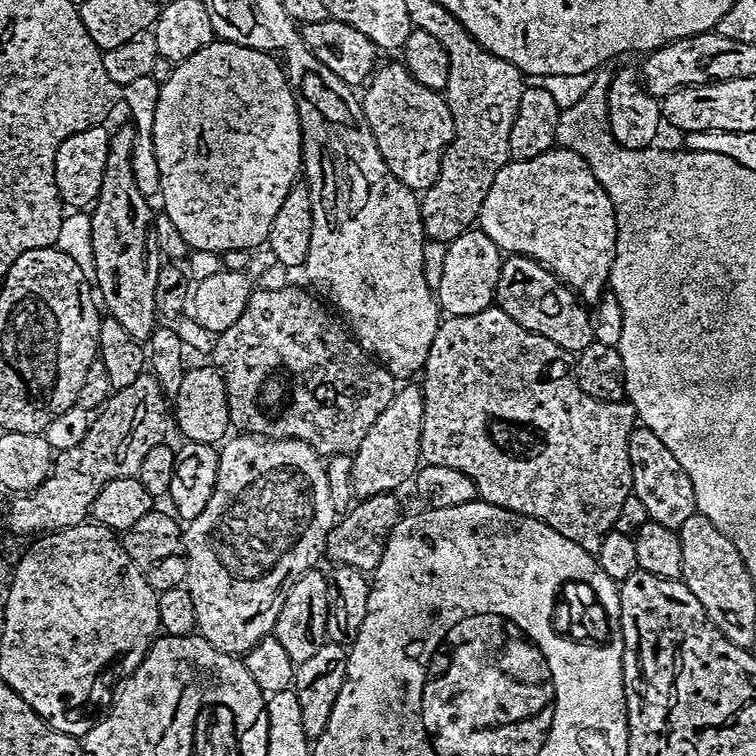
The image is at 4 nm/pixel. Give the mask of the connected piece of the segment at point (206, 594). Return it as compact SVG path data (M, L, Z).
M236 434L223 441L218 462L218 482L214 486L214 494L210 494L210 502L206 502L206 510L198 514L198 518L187 521L184 550L188 554L188 578L186 587L190 598L194 598L194 614L199 635L210 642L218 650L239 657L252 649L264 636L275 629L276 619L282 610L282 602L286 598L288 588L302 574L313 571L316 564L325 555L327 535L338 520L334 502L330 502L330 486L326 486L326 464L320 453L315 452L309 444L301 440L270 440L262 436Z

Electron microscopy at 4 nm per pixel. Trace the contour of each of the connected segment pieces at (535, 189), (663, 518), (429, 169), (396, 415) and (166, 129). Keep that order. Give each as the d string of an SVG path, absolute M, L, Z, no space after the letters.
M554 146L550 151L529 160L509 160L498 170L490 190L480 207L479 231L485 232L501 253L537 260L564 284L568 285L585 305L600 300L600 291L608 288L608 275L616 253L616 215L608 191L600 184L590 166L569 148Z
M637 426L628 439L630 450L630 474L632 475L632 495L646 505L649 520L658 522L663 528L679 530L686 518L697 515L694 486L686 478L686 470L678 466L678 458L666 450L662 438L654 430Z
M400 62L381 63L364 90L364 117L390 174L413 190L429 188L438 178L440 163L454 134L454 118L447 99L422 86Z
M408 382L397 387L394 398L378 422L370 426L370 434L362 438L362 446L352 456L352 491L363 498L384 493L395 493L404 483L411 481L421 467L420 439L424 421L424 390L419 383Z
M217 39L198 50L198 54L194 54L189 60L175 65L170 80L160 85L160 97L154 115L153 146L154 154L157 155L158 173L161 174L158 196L159 199L164 199L162 211L168 215L171 224L178 226L178 234L182 234L189 249L222 253L228 250L260 248L267 241L270 226L274 226L274 217L278 215L278 209L281 208L282 202L286 202L286 194L290 194L292 187L301 179L304 162L296 99L292 87L288 85L281 61L271 52L260 52L257 48L238 46L228 40Z

